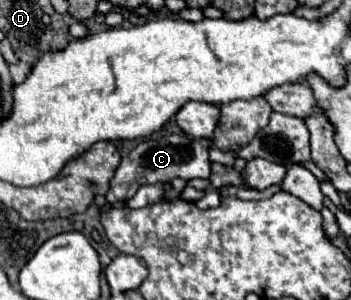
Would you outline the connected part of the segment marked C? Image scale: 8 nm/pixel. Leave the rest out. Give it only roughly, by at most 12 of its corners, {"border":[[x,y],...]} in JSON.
{"border":[[170,134],[122,158],[112,186],[210,178],[200,140]]}

